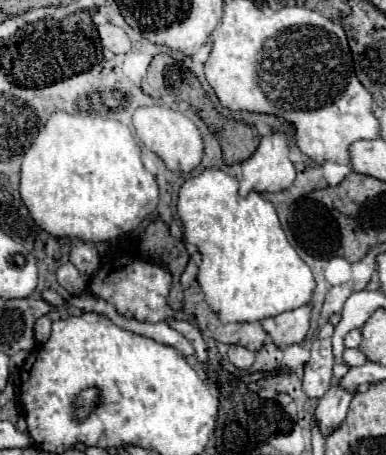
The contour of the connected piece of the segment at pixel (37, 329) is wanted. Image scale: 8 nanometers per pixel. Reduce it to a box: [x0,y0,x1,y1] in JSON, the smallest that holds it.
[34,317,52,345]

